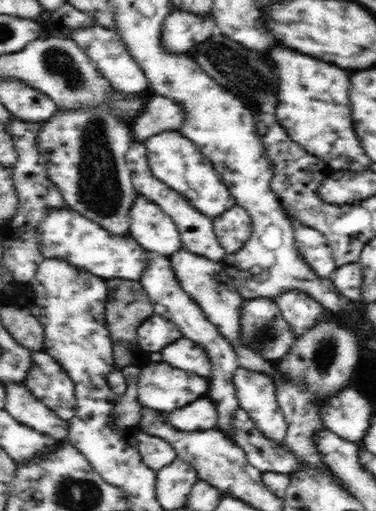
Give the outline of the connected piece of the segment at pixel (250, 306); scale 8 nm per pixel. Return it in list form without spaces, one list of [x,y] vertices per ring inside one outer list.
[[[264,296],[244,299],[240,306],[240,343],[252,347],[266,361],[276,362],[290,352],[297,339],[275,300]]]

